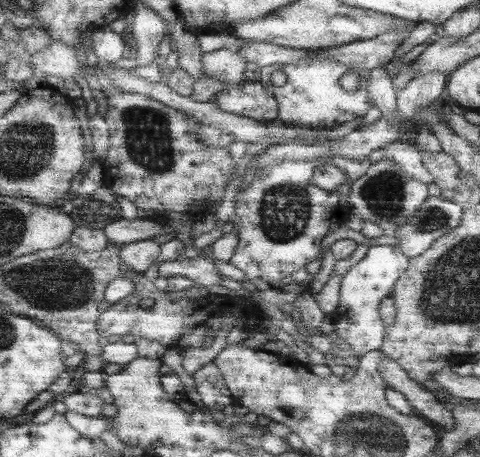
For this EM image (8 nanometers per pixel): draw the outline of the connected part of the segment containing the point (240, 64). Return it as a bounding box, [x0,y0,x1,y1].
[204,49,253,86]

